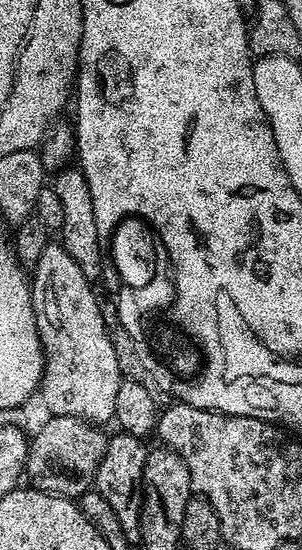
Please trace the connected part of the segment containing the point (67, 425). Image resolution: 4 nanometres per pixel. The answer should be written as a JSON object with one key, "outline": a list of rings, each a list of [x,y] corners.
{"outline":[[[51,416],[35,432],[35,437],[30,437],[27,446],[27,467],[25,469],[26,479],[30,487],[51,492],[54,496],[66,496],[68,498],[78,498],[88,491],[95,483],[95,471],[99,469],[101,458],[107,449],[109,439],[108,433],[103,433],[104,429],[97,424],[91,424],[81,418],[72,416]]]}

